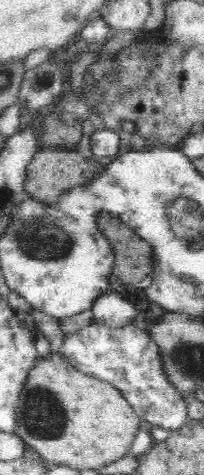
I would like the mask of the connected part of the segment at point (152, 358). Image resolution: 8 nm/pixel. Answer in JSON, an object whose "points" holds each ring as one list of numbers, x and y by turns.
{"points":[[94,322,66,335,61,352,68,363,81,373,114,385,144,424,169,431,185,427,188,404,168,380,162,368,160,348,144,327,133,323,122,327,108,327]]}

